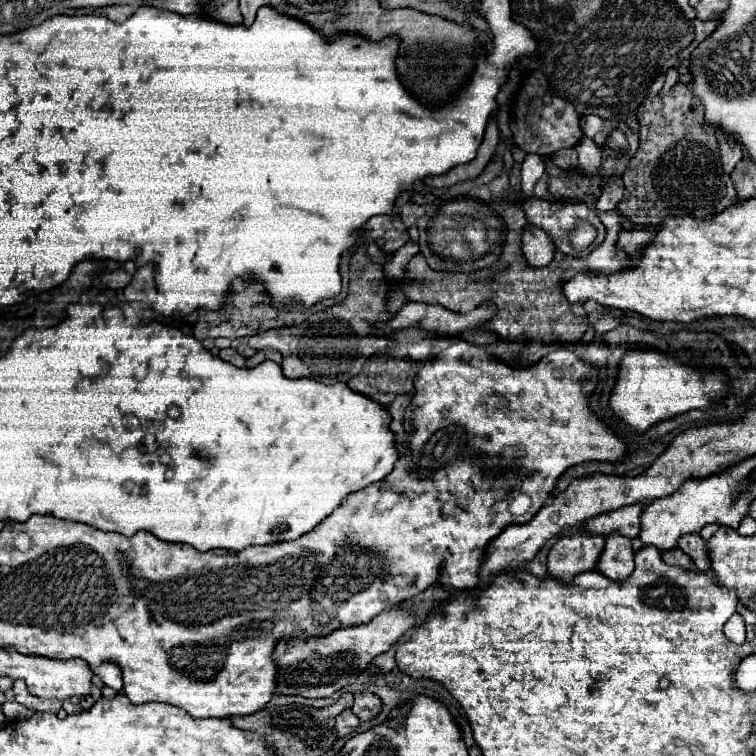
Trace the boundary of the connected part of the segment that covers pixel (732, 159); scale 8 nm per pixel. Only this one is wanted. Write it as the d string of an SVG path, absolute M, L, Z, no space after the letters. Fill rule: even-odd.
M718 132L716 134L718 136L718 142L720 142L720 158L722 158L722 168L724 168L724 172L726 174L730 174L732 170L734 170L734 166L742 160L742 150L740 148L732 148L732 146L728 146L726 144L726 140L724 140L724 136Z

